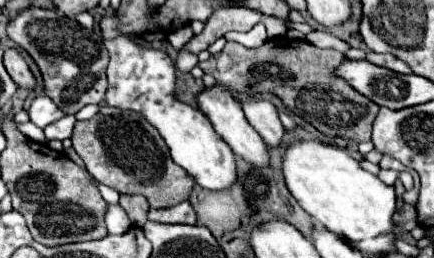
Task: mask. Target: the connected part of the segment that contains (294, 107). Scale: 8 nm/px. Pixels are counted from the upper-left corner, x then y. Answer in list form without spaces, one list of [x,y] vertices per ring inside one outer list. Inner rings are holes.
[[[275,38],[253,50],[227,42],[219,56],[213,54],[207,62],[199,62],[199,68],[235,92],[273,92],[293,114],[311,122],[325,136],[341,136],[363,142],[371,136],[371,124],[379,106],[355,92],[345,80],[333,76],[335,68],[343,60],[345,56],[337,50],[321,50],[303,40],[289,42],[287,38]]]

